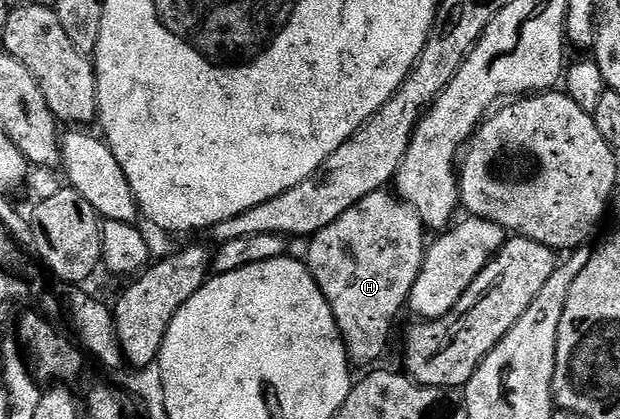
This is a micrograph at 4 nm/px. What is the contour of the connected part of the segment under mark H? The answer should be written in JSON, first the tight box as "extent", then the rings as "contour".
{"extent":[305,191,425,365],"contour":[[[390,191],[374,192],[369,194],[369,198],[361,198],[361,202],[357,202],[357,206],[353,206],[349,210],[345,210],[345,214],[341,214],[341,218],[337,218],[337,222],[329,222],[329,226],[325,226],[325,230],[315,233],[310,237],[307,248],[307,256],[305,255],[305,263],[307,269],[311,272],[312,278],[317,282],[317,286],[321,290],[321,294],[325,294],[325,298],[329,302],[329,310],[333,310],[333,318],[337,322],[337,330],[343,339],[343,345],[347,351],[348,361],[352,365],[371,364],[379,355],[382,354],[387,339],[391,336],[391,327],[395,324],[395,315],[402,308],[408,307],[411,291],[417,282],[417,274],[423,265],[423,253],[425,251],[425,240],[423,244],[423,232],[425,233],[425,225],[423,220],[415,212],[411,205],[400,200],[398,195],[392,194]]]}

